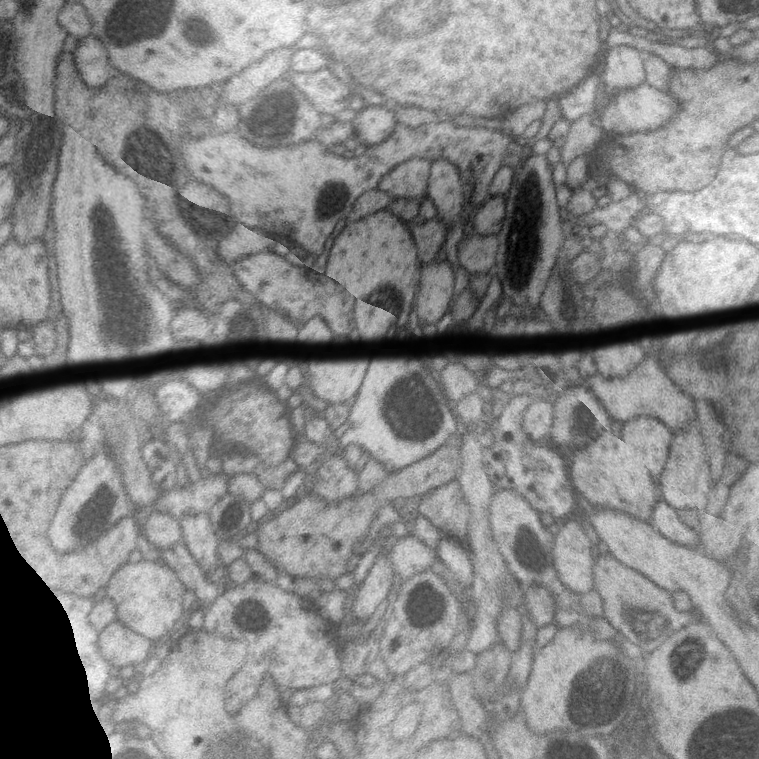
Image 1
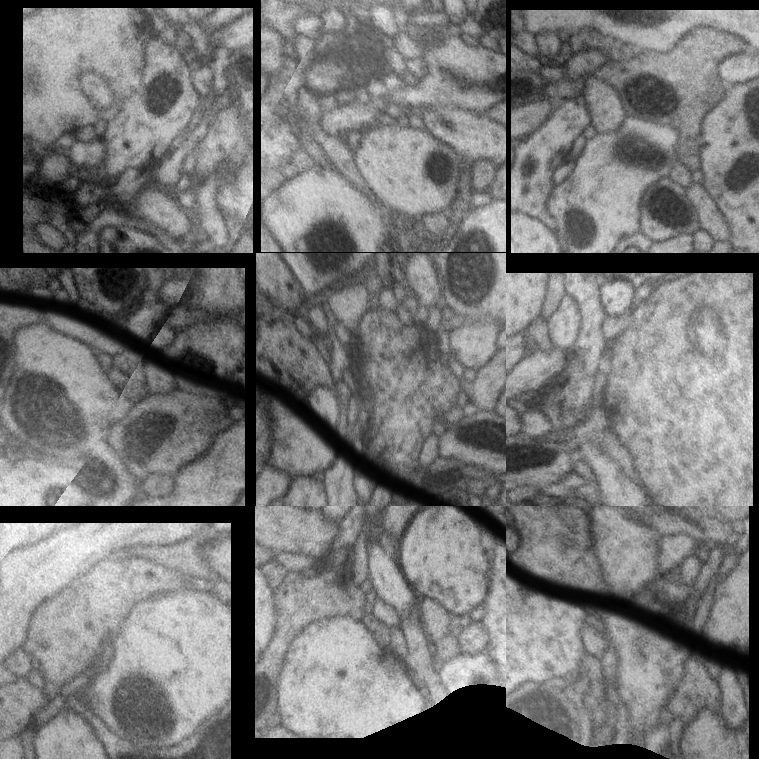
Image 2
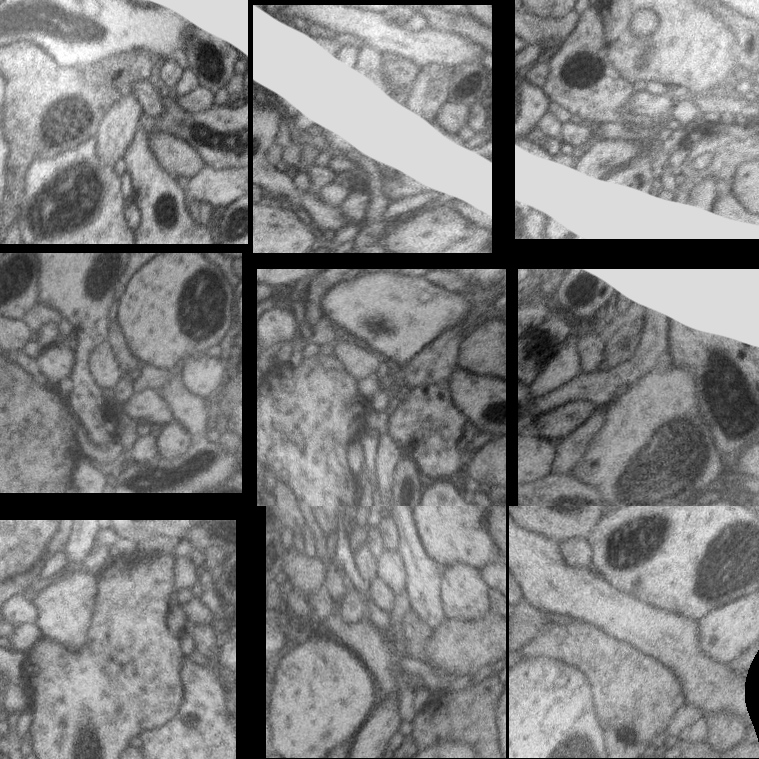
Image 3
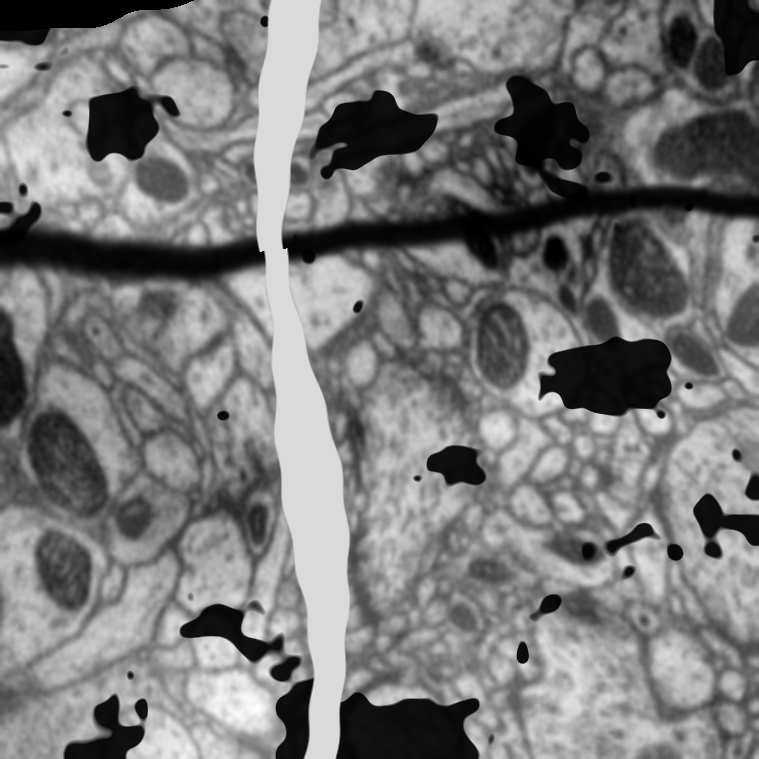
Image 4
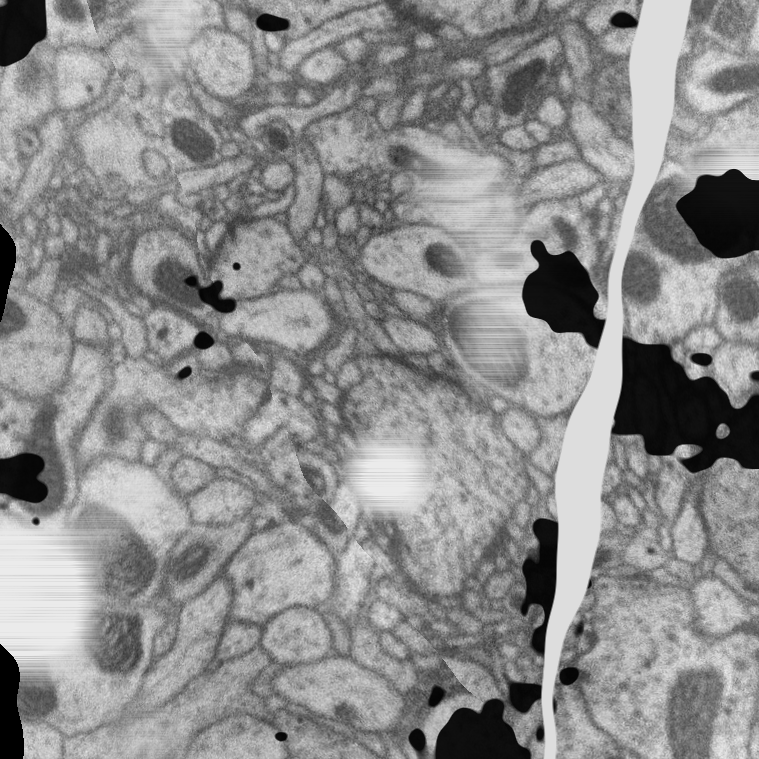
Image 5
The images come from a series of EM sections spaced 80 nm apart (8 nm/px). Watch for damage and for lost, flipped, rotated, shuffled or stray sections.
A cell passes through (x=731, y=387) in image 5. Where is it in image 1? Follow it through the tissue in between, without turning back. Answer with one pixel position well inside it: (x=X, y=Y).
(x=331, y=94)

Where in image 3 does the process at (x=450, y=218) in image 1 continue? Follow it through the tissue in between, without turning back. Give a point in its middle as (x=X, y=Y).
(x=145, y=404)

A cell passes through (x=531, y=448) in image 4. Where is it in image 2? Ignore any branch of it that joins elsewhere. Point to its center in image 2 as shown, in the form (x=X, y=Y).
(x=491, y=380)

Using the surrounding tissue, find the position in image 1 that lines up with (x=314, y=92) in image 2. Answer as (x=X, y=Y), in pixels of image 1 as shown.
(x=290, y=443)

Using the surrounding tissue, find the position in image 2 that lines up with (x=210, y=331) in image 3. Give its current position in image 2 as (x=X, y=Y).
(x=466, y=301)

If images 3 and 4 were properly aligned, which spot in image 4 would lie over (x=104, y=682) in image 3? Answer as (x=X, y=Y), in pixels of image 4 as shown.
(x=625, y=752)

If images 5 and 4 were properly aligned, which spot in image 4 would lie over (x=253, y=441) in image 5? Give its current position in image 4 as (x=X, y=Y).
(x=202, y=395)

